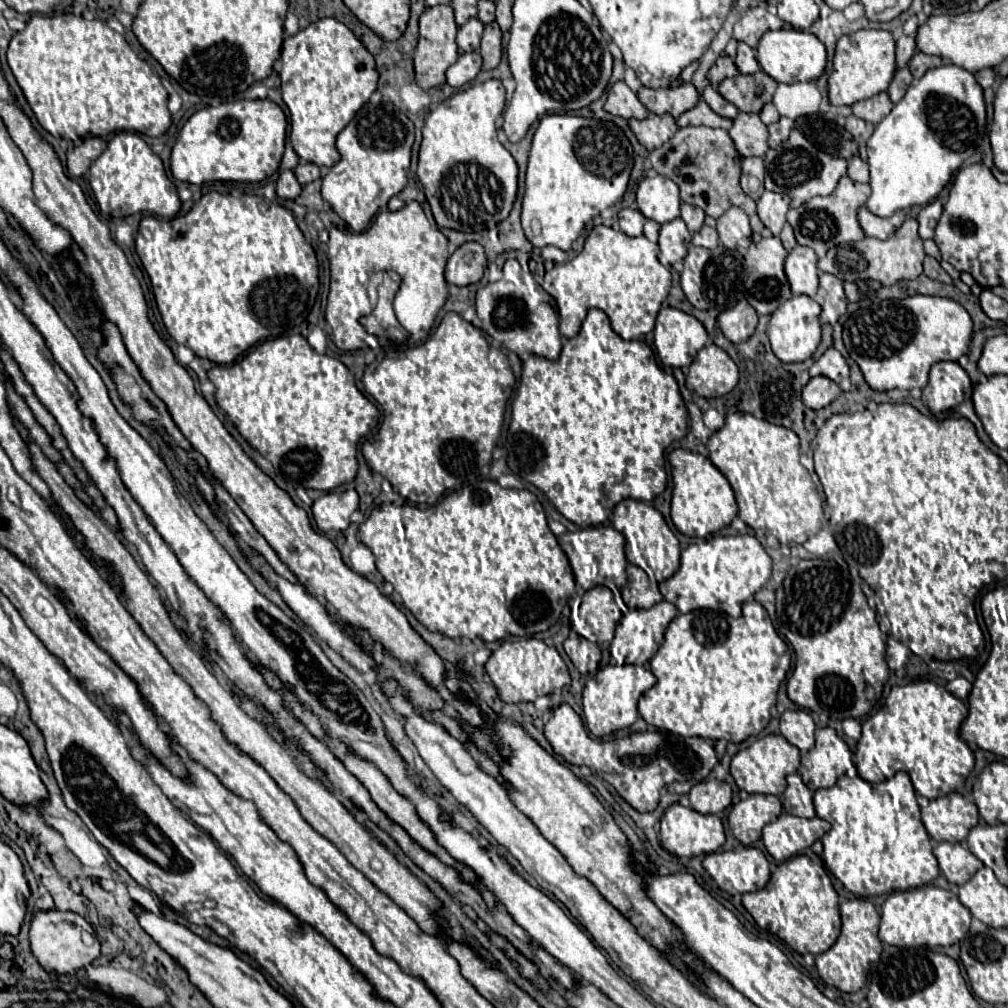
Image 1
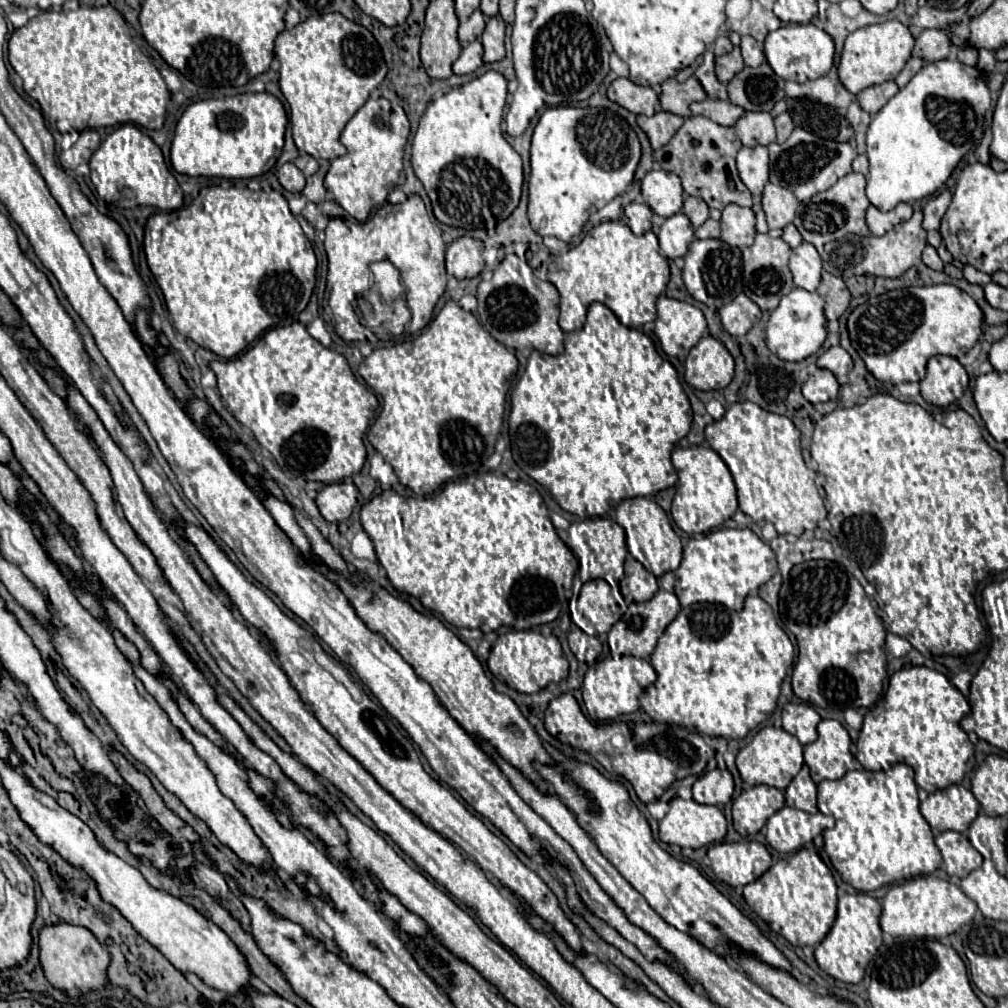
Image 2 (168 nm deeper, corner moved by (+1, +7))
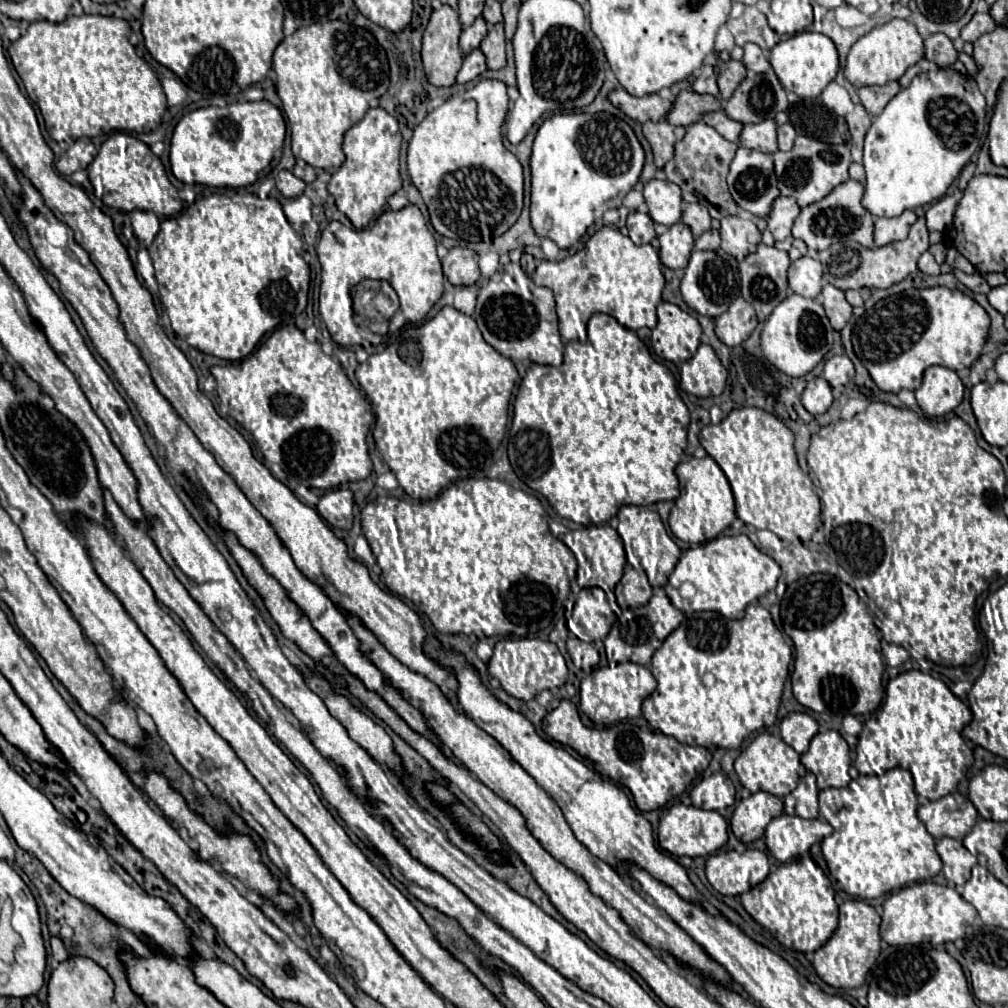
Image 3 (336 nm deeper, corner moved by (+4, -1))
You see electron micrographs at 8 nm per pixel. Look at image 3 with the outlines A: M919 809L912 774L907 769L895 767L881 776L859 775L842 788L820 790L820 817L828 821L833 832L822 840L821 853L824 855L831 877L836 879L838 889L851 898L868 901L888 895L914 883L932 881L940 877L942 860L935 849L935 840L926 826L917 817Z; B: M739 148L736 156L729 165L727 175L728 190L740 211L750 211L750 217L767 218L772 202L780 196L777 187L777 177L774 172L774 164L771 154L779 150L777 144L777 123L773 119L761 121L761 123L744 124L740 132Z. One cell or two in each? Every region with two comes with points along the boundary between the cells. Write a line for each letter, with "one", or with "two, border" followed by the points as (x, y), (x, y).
A: one
B: two, border (739, 146), (761, 150), (770, 155)

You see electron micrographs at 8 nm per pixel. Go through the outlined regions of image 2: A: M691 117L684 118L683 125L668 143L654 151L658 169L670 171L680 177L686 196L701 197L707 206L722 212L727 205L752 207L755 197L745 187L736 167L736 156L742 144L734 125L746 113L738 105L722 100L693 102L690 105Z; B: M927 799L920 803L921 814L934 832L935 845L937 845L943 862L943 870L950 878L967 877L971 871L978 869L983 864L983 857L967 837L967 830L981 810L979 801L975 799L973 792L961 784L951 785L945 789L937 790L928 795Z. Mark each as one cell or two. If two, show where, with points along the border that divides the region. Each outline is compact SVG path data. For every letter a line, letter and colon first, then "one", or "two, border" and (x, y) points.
A: two, border (692, 116), (706, 116), (720, 124), (733, 127)
B: two, border (966, 833), (949, 829), (938, 832), (935, 835)

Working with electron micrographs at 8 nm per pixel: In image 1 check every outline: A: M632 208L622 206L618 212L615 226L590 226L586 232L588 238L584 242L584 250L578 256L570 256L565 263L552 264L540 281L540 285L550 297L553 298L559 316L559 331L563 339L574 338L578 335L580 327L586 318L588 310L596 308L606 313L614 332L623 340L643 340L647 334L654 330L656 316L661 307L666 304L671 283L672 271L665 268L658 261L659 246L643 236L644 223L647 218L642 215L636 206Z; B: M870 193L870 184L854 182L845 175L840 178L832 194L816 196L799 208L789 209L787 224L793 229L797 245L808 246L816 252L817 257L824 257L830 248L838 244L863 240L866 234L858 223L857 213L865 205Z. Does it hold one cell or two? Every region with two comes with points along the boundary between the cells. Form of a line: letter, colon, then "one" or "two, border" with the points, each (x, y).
A: two, border (615, 226), (628, 235), (642, 235)
B: one

